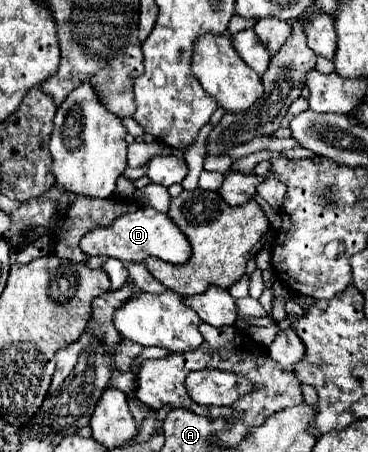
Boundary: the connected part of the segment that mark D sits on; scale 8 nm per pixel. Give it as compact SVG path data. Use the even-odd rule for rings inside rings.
M136 209L132 213L126 213L118 219L114 219L114 225L106 227L96 227L88 235L82 237L80 249L86 255L106 255L106 257L116 257L124 263L128 261L144 261L146 257L158 257L166 263L182 265L190 259L190 243L186 235L168 219L168 215L158 213L154 209Z

